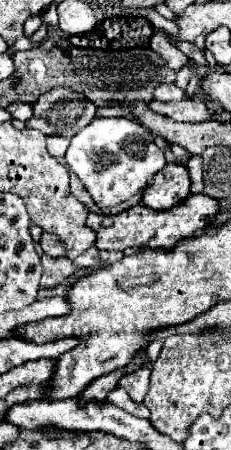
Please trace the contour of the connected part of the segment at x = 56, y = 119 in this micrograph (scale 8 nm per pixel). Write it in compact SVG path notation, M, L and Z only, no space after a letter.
M54 88L42 94L32 108L34 116L26 120L26 126L48 136L72 138L96 118L94 102L70 88Z

